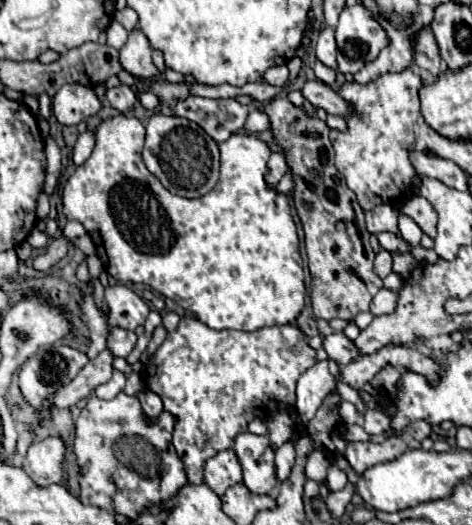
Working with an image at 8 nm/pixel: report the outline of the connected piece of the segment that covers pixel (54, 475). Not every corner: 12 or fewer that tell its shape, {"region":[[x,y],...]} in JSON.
{"region":[[51,435],[27,449],[23,471],[35,485],[61,483],[65,441]]}

